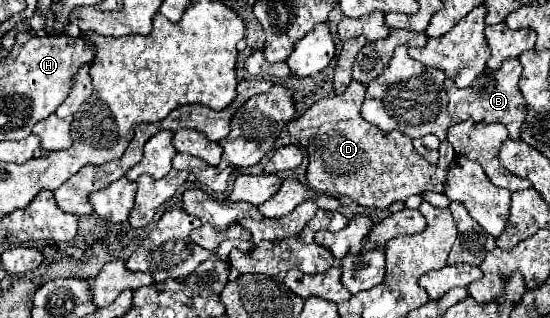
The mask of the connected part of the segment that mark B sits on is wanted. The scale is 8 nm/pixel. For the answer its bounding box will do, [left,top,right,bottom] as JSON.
[444,57,526,139]

